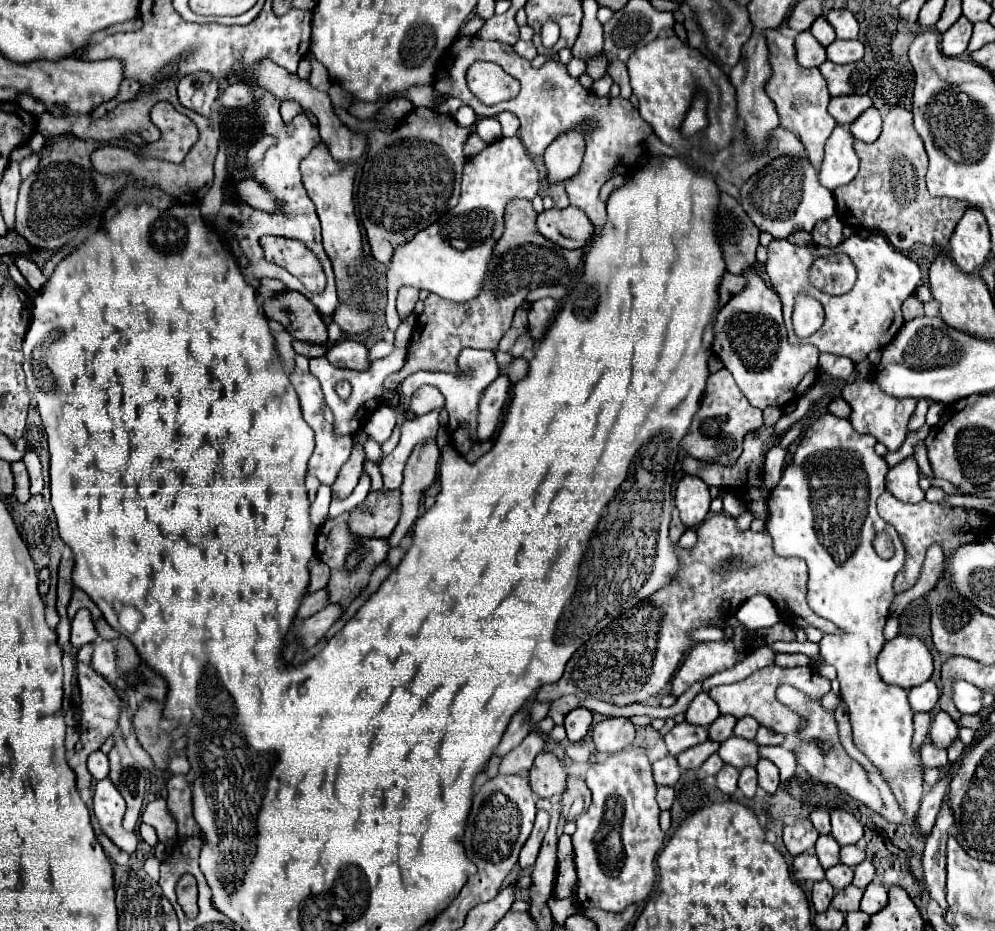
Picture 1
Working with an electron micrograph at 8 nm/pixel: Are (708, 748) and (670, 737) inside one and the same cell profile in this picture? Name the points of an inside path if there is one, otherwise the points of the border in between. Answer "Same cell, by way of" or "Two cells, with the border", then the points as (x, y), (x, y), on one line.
Two cells, with the border (676, 757), (681, 752), (697, 746), (697, 744), (702, 744), (709, 739)

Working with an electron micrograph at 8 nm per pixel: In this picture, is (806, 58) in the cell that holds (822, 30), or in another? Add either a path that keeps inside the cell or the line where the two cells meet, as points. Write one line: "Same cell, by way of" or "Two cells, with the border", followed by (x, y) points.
Two cells, with the border (810, 30), (811, 34), (813, 34), (813, 36), (815, 36), (815, 38), (824, 47), (826, 47)

